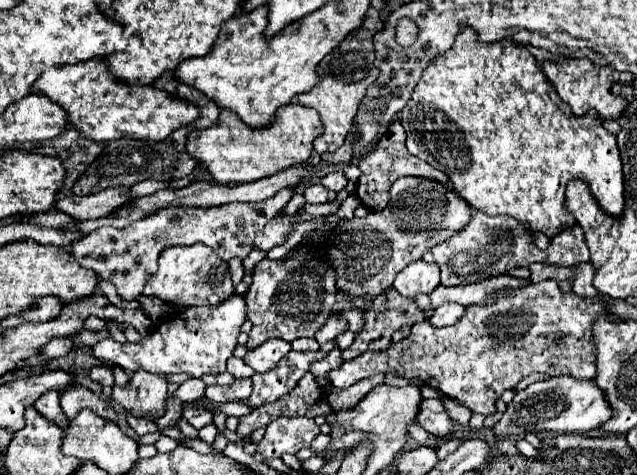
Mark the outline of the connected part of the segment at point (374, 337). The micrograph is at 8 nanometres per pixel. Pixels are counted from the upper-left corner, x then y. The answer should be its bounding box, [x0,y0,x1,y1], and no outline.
[342,290,422,360]

